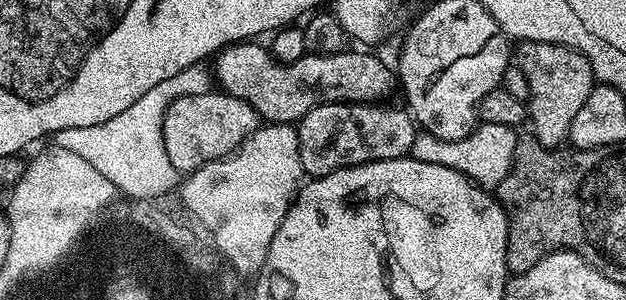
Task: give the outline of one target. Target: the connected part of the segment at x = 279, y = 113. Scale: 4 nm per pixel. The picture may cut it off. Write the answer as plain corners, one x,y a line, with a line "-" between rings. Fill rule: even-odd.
250,40
248,42
234,42
232,46
226,46
224,50
220,51
216,55
215,61
212,63
211,70
215,75
215,82
217,82
222,91
226,94
230,94
231,96
235,96
236,98
242,98
243,100
247,100
247,104
251,104
251,108
255,108
255,112
257,113
258,119
264,120
269,124
296,124
300,122
301,117
307,112
311,112
311,108
315,108
316,106
322,106
323,104
327,104
328,102
376,102
378,100
388,99
388,94
392,92
393,86
395,90
395,74
392,69
389,70
384,66
383,63
380,62
379,59
373,55
373,52
367,52
371,54
360,54
357,50
352,50
352,48
346,48
341,51
340,54
311,54
306,53
299,60
295,60
294,62
279,62
276,61
270,53
268,49
265,50
261,46
256,46
258,43
256,41

